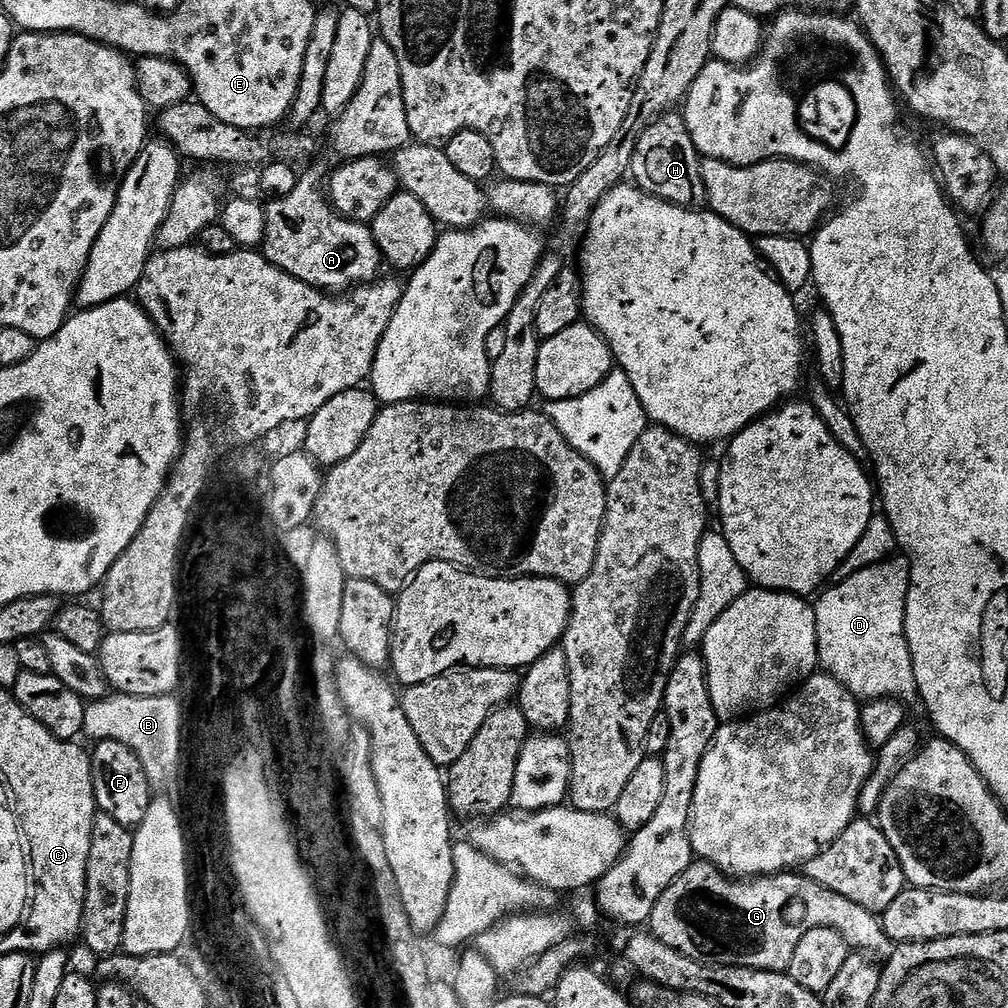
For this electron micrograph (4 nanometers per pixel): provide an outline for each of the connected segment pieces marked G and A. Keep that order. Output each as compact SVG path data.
M693 862L670 885L666 894L658 898L650 921L651 935L666 942L666 946L682 950L682 954L701 960L704 964L746 966L771 972L787 972L798 942L802 942L802 938L805 934L810 934L810 930L819 928L838 930L838 934L846 938L849 949L867 950L876 958L887 958L892 954L894 942L886 934L881 917L877 913L863 909L857 902L850 902L850 899L819 885L805 874L797 874L792 870L779 872L775 876L733 878L725 872L719 872L712 864Z
M315 164L308 166L313 168L299 173L290 194L267 201L264 209L266 230L262 254L286 274L332 294L340 294L362 284L371 284L381 275L380 264L382 265L372 229L368 224L347 220L332 209L322 191L326 171L324 172L322 165Z

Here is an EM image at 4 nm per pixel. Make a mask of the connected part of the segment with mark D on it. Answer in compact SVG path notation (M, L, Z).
M889 558L880 564L870 566L866 570L858 570L846 582L832 584L819 593L815 601L816 633L818 634L819 667L827 675L832 676L857 701L890 698L911 706L917 703L916 679L914 678L914 662L910 654L910 646L904 629L904 598L908 595L908 583L912 566L907 559Z

